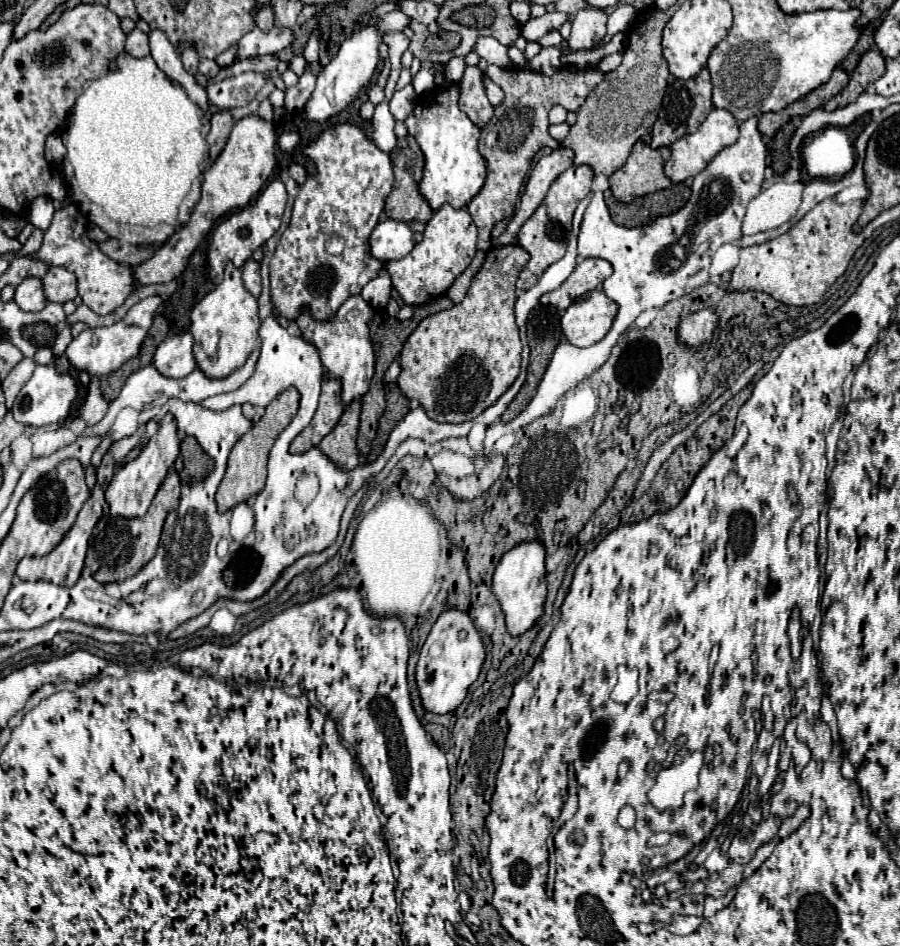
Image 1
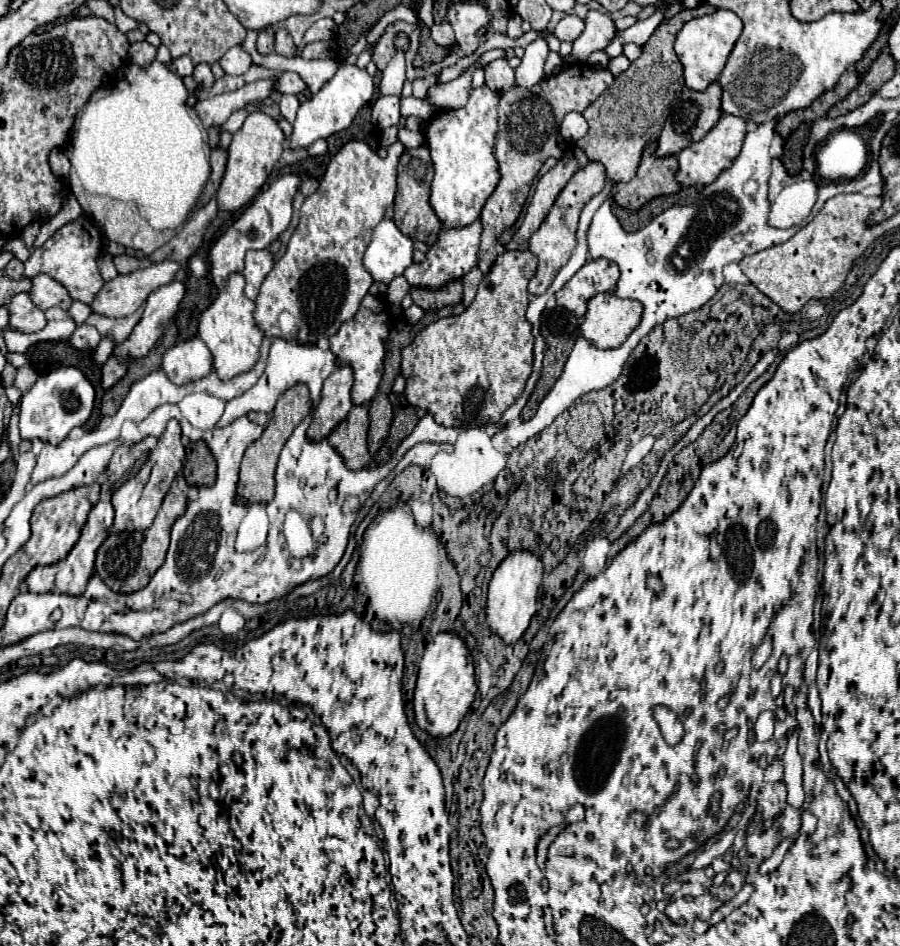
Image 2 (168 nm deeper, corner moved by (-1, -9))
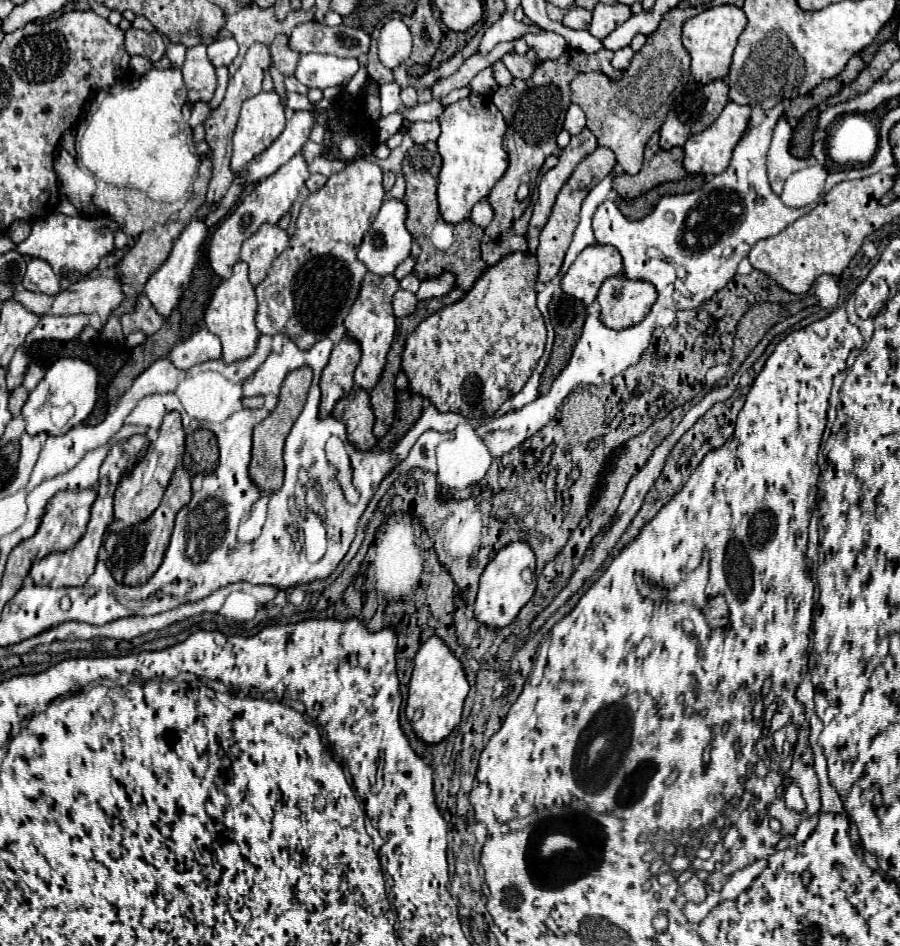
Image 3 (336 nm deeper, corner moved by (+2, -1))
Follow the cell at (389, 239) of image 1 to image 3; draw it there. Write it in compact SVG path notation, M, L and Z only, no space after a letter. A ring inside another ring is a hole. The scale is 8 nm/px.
M386 199L380 207L380 213L372 221L370 229L366 231L360 247L358 247L358 259L368 267L368 271L376 275L390 275L394 269L410 255L410 245L412 245L412 235L406 229L406 213L408 207L402 199Z

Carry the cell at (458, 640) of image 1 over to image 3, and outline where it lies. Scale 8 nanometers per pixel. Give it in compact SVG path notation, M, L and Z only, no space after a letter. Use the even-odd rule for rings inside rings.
M430 637L414 657L414 671L408 683L408 701L406 701L406 717L412 725L418 739L424 743L436 745L444 741L452 729L460 723L464 699L468 695L468 681L462 669L462 663L452 655L446 643L440 637Z

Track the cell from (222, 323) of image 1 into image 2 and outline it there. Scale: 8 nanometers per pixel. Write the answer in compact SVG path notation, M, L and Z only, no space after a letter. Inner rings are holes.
M231 273L225 289L201 313L201 319L199 319L199 337L209 347L213 355L213 369L221 381L229 381L241 373L247 373L259 359L259 347L263 341L263 333L257 327L255 317L253 317L255 303L245 297L243 287L245 287L243 275Z

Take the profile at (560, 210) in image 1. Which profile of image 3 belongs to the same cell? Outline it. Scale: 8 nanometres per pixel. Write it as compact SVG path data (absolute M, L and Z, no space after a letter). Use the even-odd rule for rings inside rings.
M598 147L592 155L588 155L588 159L584 159L576 171L570 175L568 183L562 187L562 191L558 193L556 197L556 203L554 203L554 209L552 209L552 215L544 227L544 231L540 233L540 245L538 245L538 263L540 263L540 273L538 273L538 283L548 283L550 279L556 277L556 273L560 271L562 267L562 261L564 261L564 255L566 255L566 249L572 241L572 233L578 225L578 219L580 219L580 205L584 201L584 197L590 193L590 189L594 185L598 185L616 165L616 157L610 149L606 147Z

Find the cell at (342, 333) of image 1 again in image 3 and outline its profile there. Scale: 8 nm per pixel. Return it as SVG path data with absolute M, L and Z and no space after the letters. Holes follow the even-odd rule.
M366 273L364 281L362 281L360 295L358 295L356 303L352 305L348 317L344 319L346 335L356 339L362 347L362 359L356 367L354 381L356 381L358 387L364 387L366 391L370 391L378 383L378 379L382 375L382 369L386 365L386 355L388 355L390 345L394 341L396 317L394 317L394 311L392 311L392 297L398 289L400 289L400 281L394 275L378 277L374 273Z

